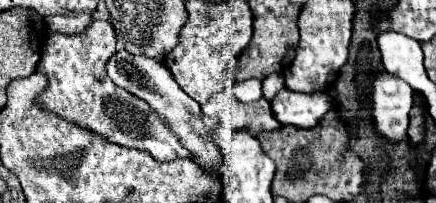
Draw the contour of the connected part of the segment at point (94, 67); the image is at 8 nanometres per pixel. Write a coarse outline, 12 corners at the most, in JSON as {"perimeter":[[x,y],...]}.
{"perimeter":[[109,21],[49,35],[39,103],[157,161],[191,157],[117,87]]}

